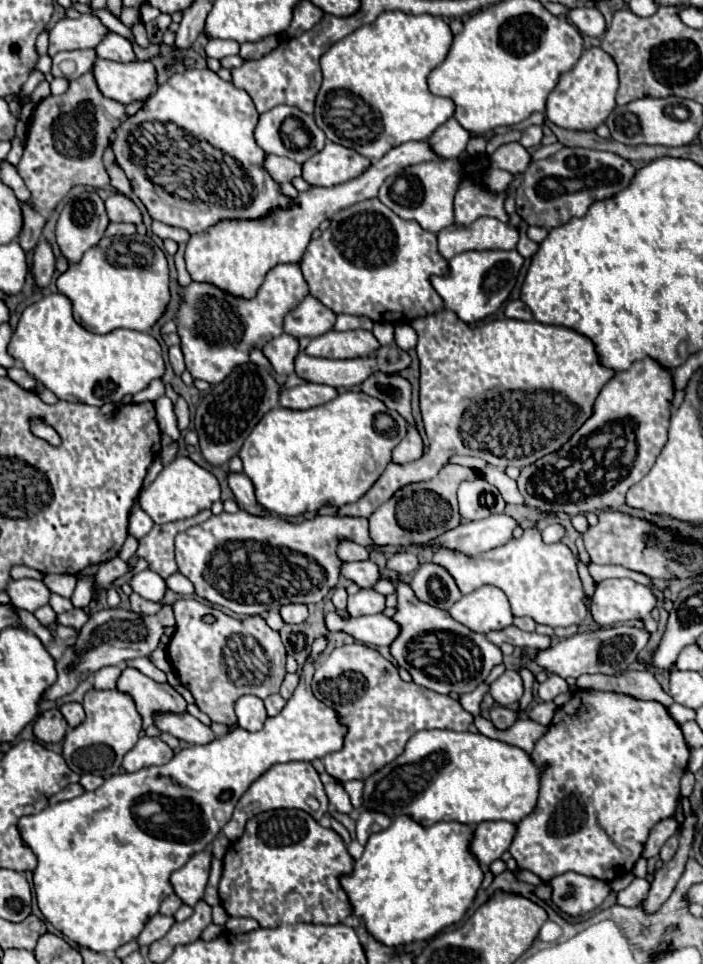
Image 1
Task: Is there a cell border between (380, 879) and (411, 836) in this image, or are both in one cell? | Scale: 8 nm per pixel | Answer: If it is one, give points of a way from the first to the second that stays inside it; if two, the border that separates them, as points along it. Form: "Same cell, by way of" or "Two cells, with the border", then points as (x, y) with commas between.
Same cell, by way of (387, 851)

